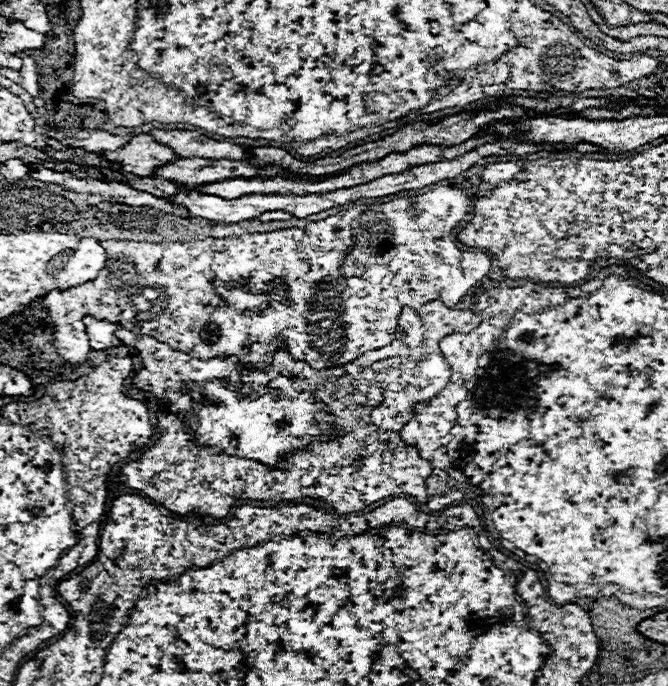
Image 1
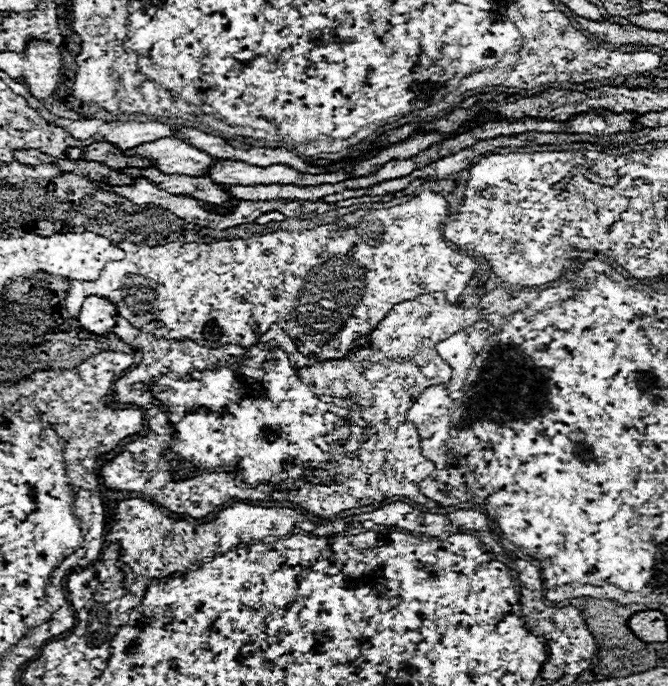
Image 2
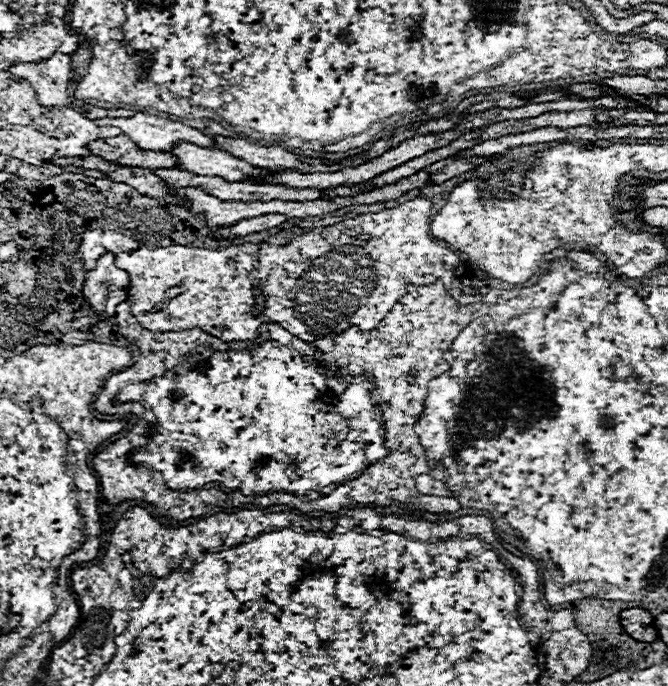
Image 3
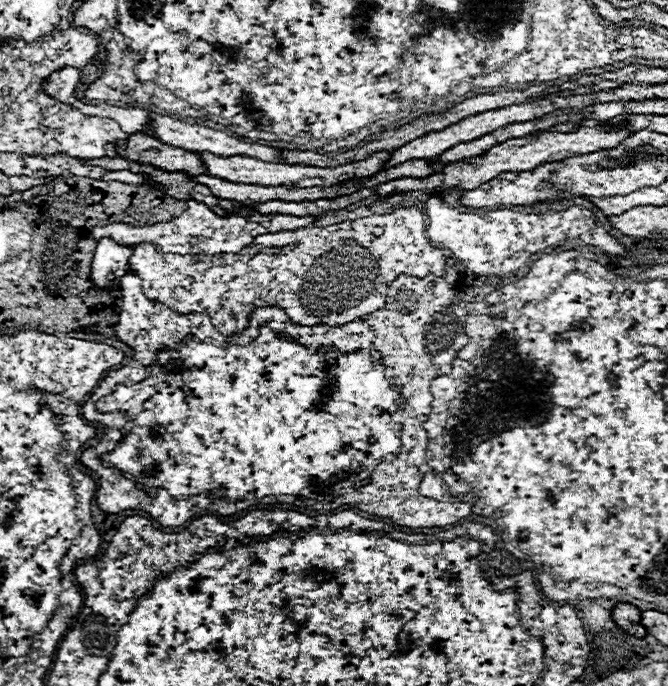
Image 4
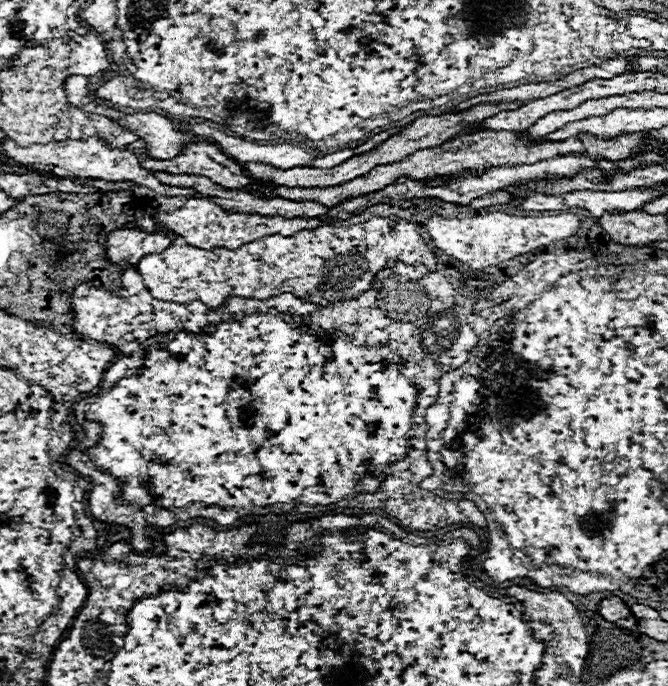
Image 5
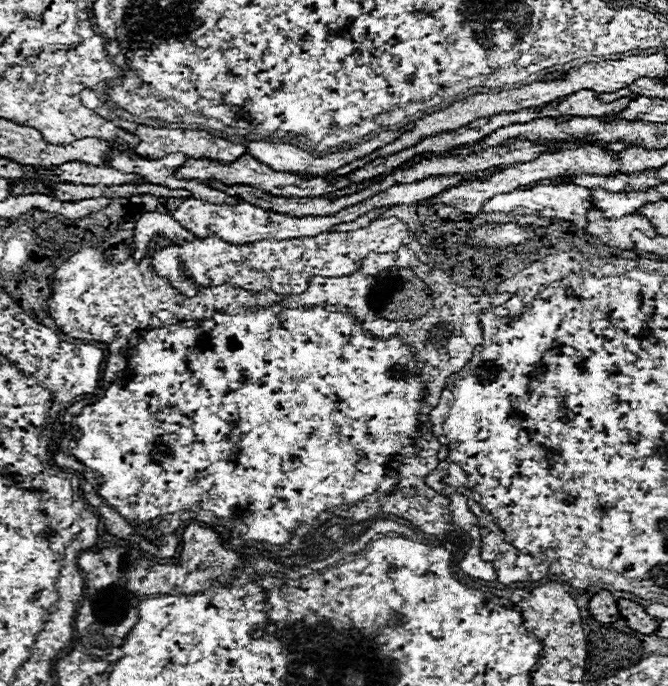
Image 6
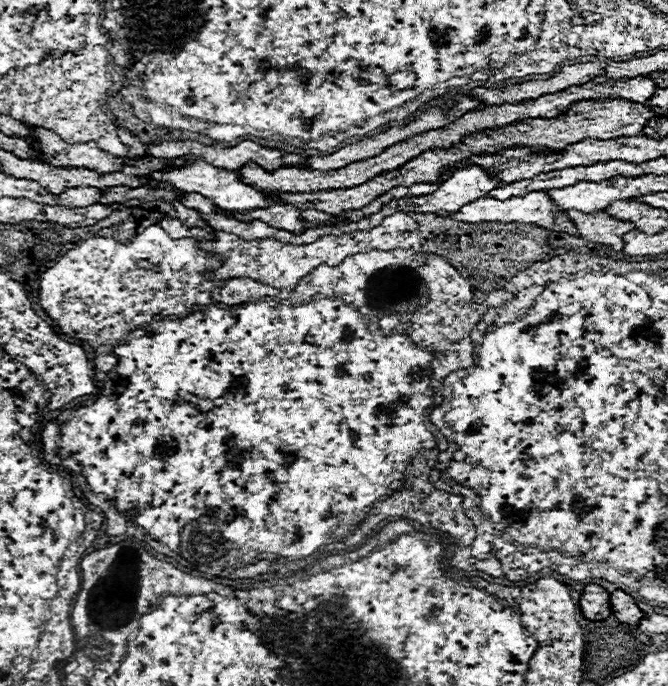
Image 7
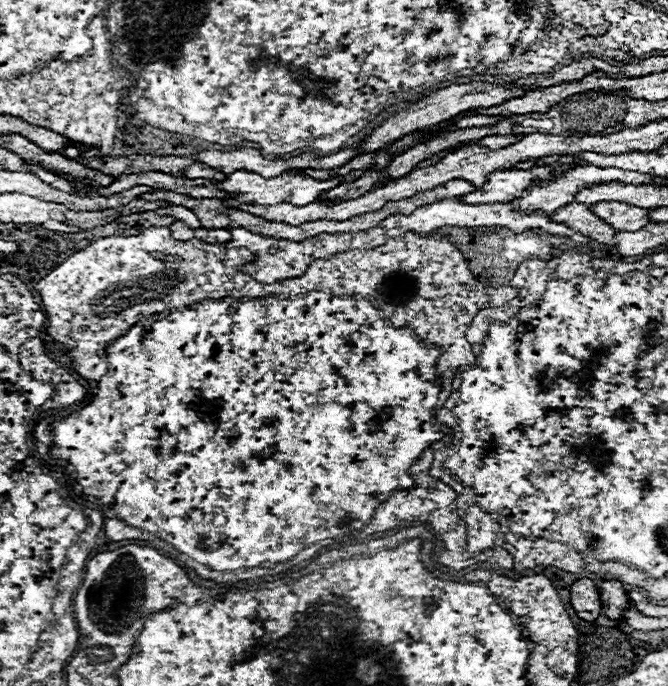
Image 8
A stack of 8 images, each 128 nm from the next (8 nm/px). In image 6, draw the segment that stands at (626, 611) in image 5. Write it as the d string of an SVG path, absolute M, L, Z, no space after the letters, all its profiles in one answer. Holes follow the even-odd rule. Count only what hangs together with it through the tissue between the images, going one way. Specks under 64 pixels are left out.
M600 590L598 594L594 594L588 604L588 610L602 624L610 624L610 622L616 622L622 618L616 598L608 590Z

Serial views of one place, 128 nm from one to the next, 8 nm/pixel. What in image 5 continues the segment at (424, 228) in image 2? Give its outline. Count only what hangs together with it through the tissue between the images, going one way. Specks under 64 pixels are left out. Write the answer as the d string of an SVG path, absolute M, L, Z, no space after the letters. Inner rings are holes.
M374 216L348 228L326 224L316 230L300 230L294 236L264 236L236 250L202 250L176 238L164 252L142 256L136 268L150 296L166 302L188 304L200 300L210 308L220 308L230 296L266 300L290 292L300 300L328 306L338 300L358 298L372 288L376 272L386 266L392 268L396 262L408 266L420 262L434 272L438 264L436 256L426 250L428 246L412 222L398 216Z

